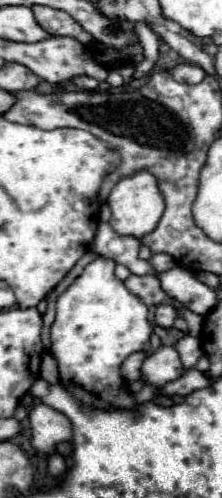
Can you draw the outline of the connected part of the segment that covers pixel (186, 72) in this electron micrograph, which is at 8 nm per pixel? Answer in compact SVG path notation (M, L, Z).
M178 64L176 68L170 70L170 74L176 82L186 82L186 84L198 84L206 76L206 72L196 64Z

